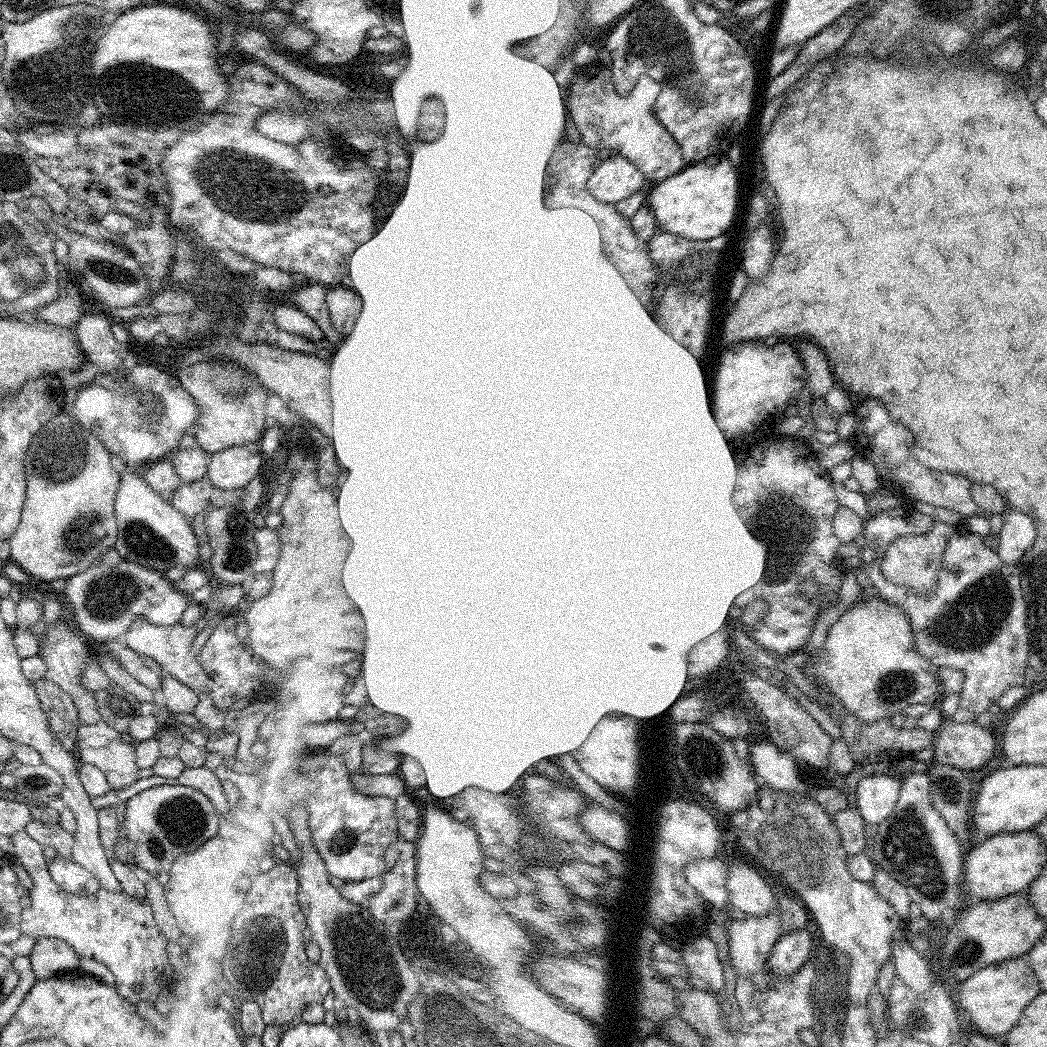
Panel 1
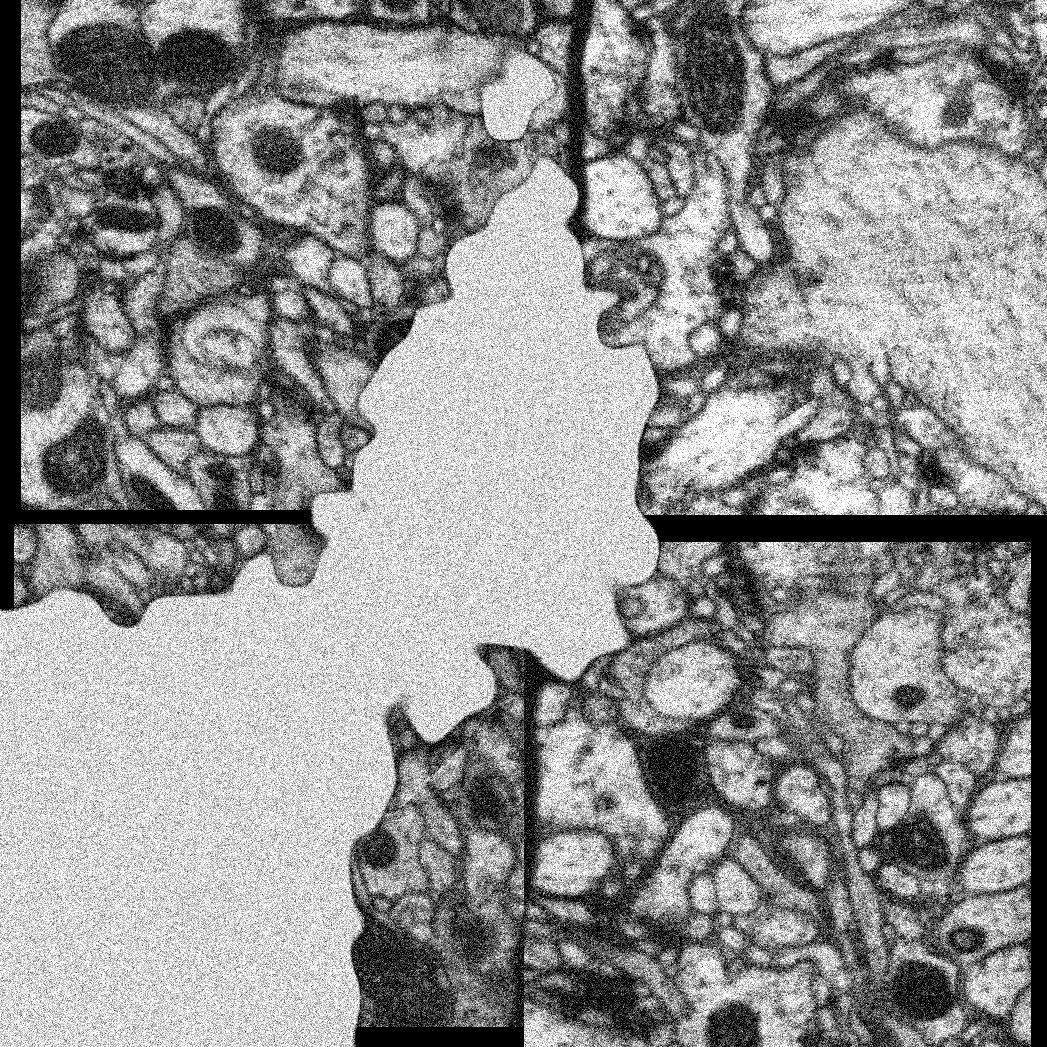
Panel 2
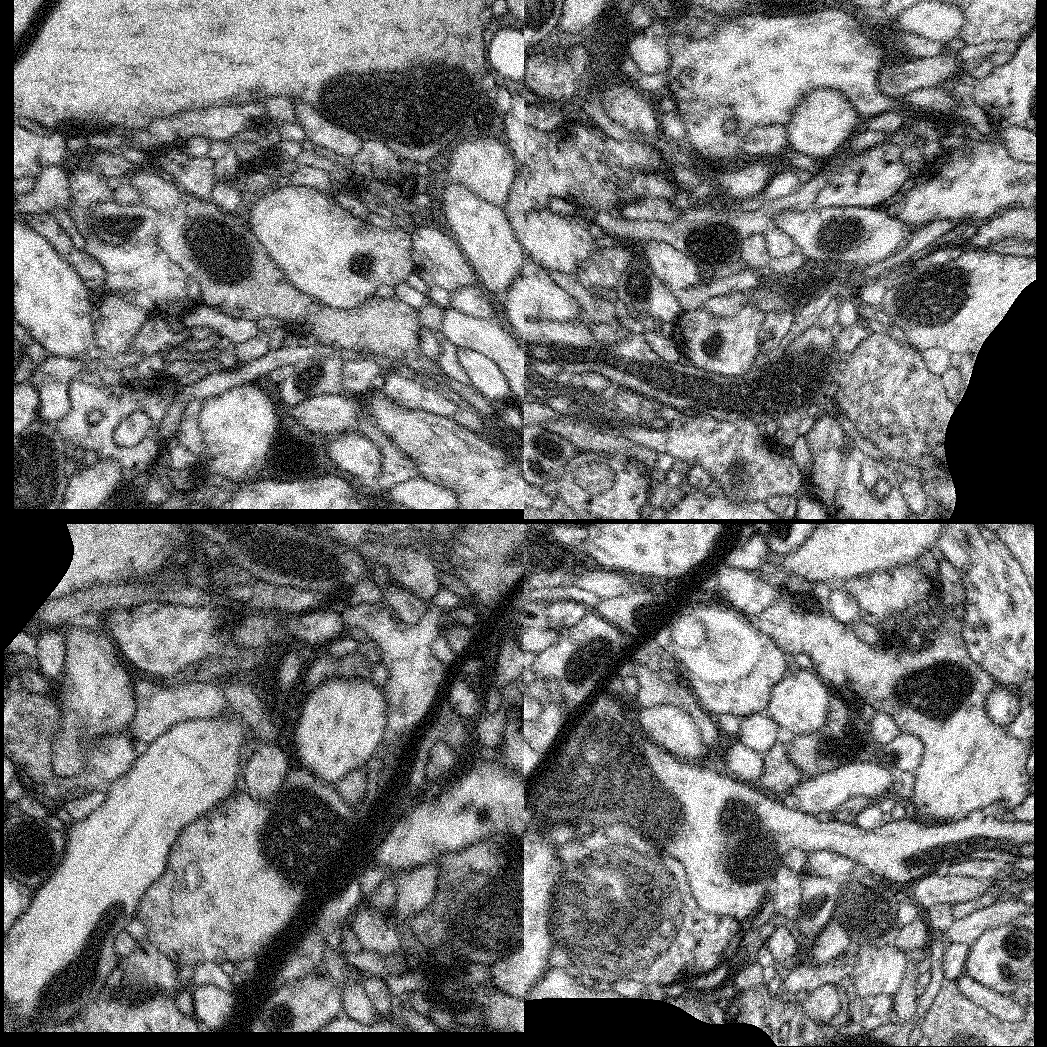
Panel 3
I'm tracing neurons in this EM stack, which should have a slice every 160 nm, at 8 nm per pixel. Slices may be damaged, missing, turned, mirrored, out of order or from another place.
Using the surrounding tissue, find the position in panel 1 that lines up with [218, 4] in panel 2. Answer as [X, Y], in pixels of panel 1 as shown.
[169, 42]

